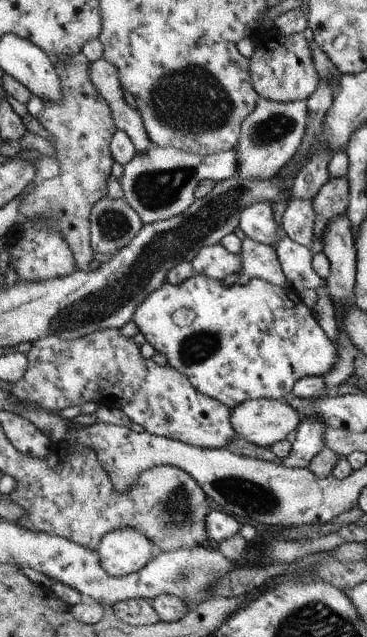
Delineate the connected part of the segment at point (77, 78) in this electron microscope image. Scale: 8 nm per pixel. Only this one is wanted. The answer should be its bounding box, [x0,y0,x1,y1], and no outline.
[20,52,117,272]

